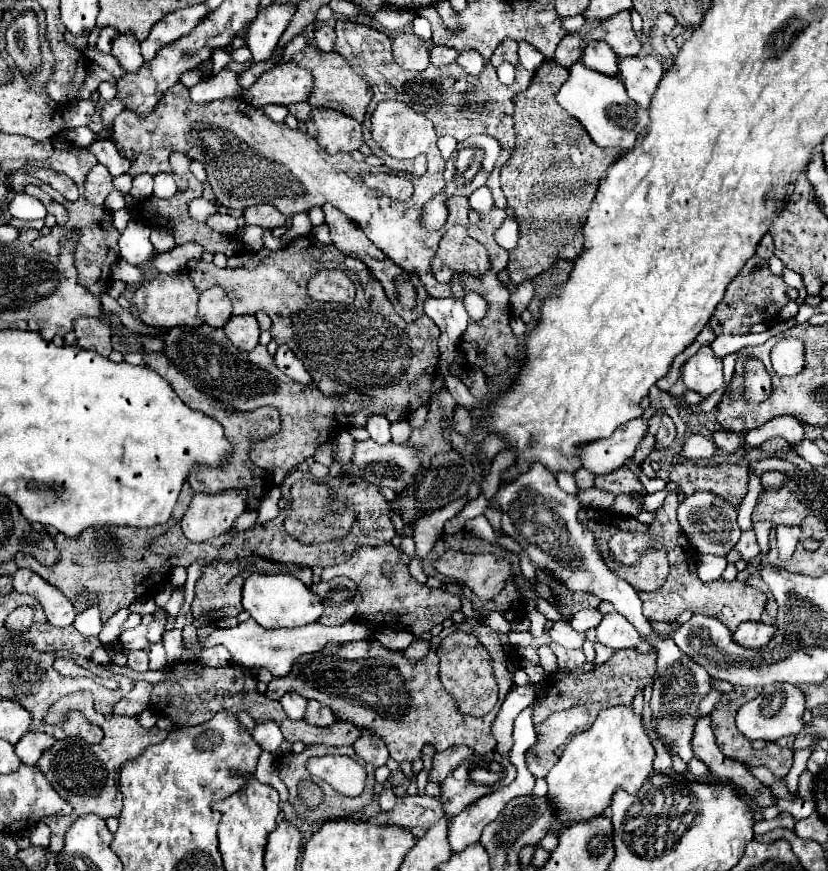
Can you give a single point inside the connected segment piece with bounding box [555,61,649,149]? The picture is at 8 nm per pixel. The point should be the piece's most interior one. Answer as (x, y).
(599, 102)

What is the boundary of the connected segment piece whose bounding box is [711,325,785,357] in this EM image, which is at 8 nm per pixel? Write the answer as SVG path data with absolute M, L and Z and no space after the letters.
M781 325L779 329L777 327L771 327L769 331L761 333L761 335L717 335L717 339L711 343L711 349L719 355L719 357L725 357L727 353L733 353L733 351L739 351L743 349L745 345L753 345L753 343L765 343L769 337L773 337L775 333L783 331L785 327Z

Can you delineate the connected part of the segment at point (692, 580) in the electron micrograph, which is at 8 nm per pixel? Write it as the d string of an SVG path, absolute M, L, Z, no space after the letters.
M677 557L673 559L671 587L661 587L655 593L643 593L641 601L643 601L643 615L649 621L677 621L677 617L689 609L693 613L715 617L723 625L727 625L729 631L735 631L735 627L743 621L761 621L761 613L767 597L759 589L753 589L739 581L727 583L723 579L717 579L713 583L703 583L695 573L695 565L691 565L689 571L687 561L683 557Z

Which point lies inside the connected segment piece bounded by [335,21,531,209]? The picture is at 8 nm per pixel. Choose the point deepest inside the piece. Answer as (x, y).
(458, 104)

